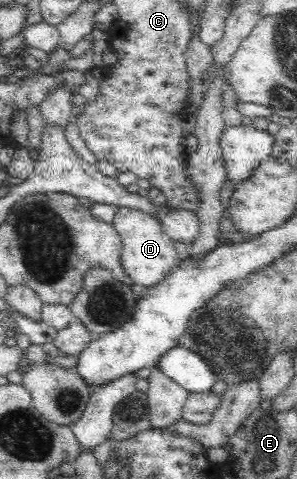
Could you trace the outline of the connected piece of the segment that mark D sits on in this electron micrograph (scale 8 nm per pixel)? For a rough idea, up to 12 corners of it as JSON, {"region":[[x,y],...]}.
{"region":[[117,207],[121,265],[133,284],[159,284],[178,262],[152,215]]}

